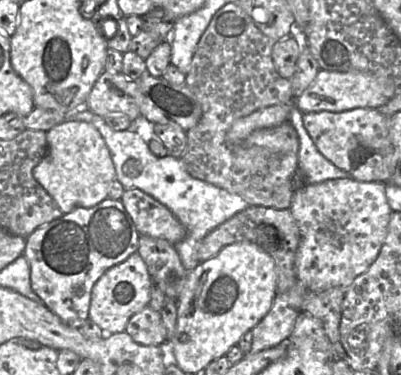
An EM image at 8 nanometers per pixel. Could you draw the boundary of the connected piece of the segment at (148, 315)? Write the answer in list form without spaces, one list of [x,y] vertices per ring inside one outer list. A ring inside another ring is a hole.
[[[149,305],[130,318],[125,332],[141,345],[159,346],[167,341],[167,331],[161,313]]]

